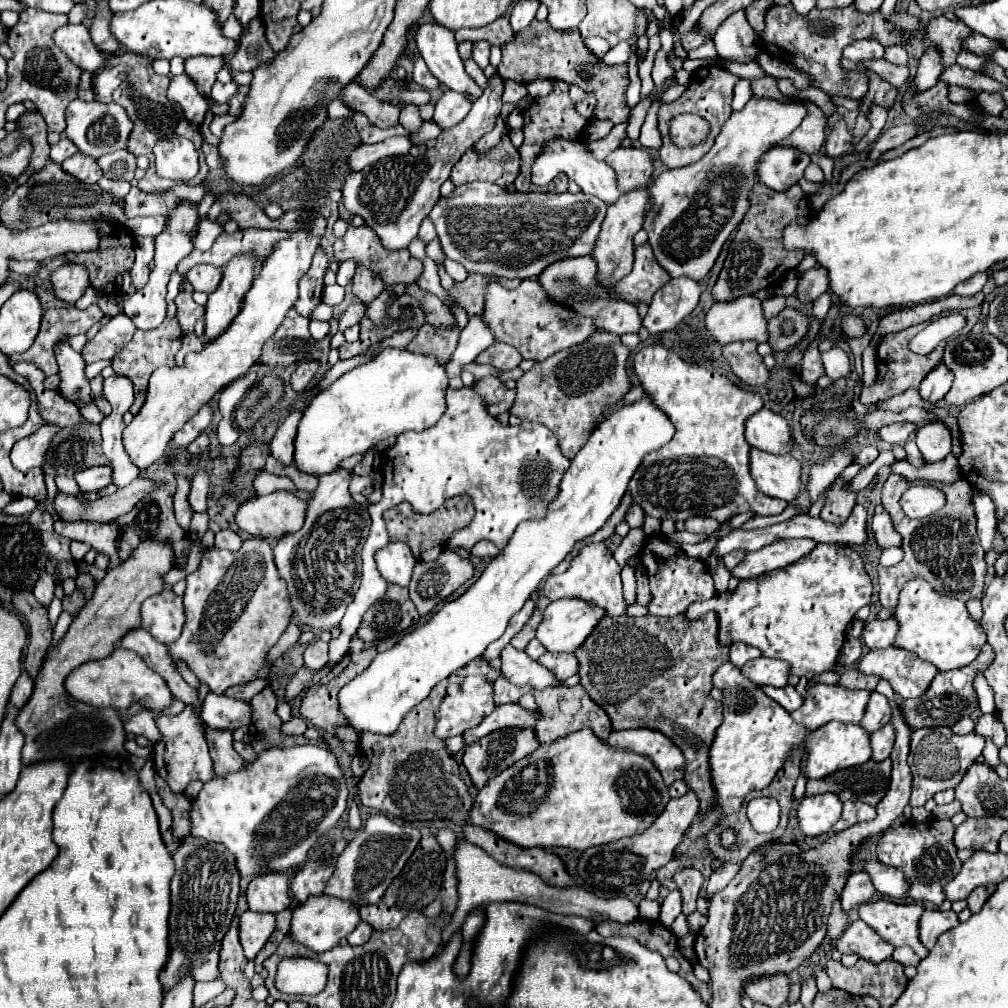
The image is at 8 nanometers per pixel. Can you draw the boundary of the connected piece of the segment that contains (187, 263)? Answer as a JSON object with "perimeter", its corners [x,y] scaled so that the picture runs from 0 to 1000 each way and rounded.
{"perimeter":[[[243,226],[235,228],[231,232],[219,230],[209,248],[199,250],[191,248],[178,264],[176,270],[184,274],[191,264],[195,262],[211,262],[211,264],[223,264],[231,254],[241,252],[241,250],[255,250],[261,252],[261,256],[269,250],[269,244],[283,236],[285,230],[279,228],[261,228],[261,226]]]}

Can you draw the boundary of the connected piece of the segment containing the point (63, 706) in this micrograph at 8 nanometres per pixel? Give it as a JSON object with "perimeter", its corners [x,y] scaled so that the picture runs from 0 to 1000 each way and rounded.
{"perimeter":[[[144,536],[138,540],[138,544],[134,546],[134,550],[126,556],[120,558],[116,563],[108,565],[106,571],[96,579],[96,585],[92,589],[92,593],[82,601],[82,605],[72,613],[66,629],[63,631],[63,635],[59,637],[59,641],[55,645],[51,645],[43,657],[43,663],[35,675],[35,685],[33,690],[29,692],[29,696],[23,700],[23,704],[19,704],[19,710],[15,714],[17,722],[25,728],[25,740],[23,740],[23,758],[33,758],[39,754],[51,754],[51,752],[64,752],[64,742],[66,742],[66,752],[82,752],[82,750],[96,750],[100,748],[108,748],[108,750],[124,750],[124,724],[122,724],[122,716],[118,714],[118,706],[112,702],[90,702],[86,698],[78,698],[74,694],[68,692],[68,688],[63,683],[63,675],[64,671],[74,665],[78,659],[88,657],[88,655],[98,655],[110,649],[112,639],[122,633],[122,627],[128,627],[136,621],[140,621],[140,611],[138,611],[138,603],[142,599],[144,593],[158,589],[162,585],[162,575],[160,571],[174,560],[172,554],[172,546],[162,540],[162,538],[154,538],[154,536]]]}

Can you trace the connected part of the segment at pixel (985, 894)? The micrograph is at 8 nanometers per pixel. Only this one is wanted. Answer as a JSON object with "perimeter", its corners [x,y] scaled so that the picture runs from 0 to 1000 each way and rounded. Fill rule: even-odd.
{"perimeter":[[[987,877],[967,881],[967,883],[963,885],[963,889],[959,891],[959,895],[961,895],[961,903],[963,903],[963,905],[971,905],[973,899],[977,897],[977,893],[979,893],[985,885],[987,885]]]}

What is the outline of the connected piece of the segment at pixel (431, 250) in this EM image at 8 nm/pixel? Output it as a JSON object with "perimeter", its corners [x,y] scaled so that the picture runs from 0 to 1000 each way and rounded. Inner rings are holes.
{"perimeter":[[[432,236],[432,238],[428,238],[428,240],[424,242],[422,250],[424,250],[424,254],[426,254],[428,258],[432,258],[434,262],[439,262],[439,260],[441,260],[441,252],[439,252],[438,242],[436,242],[436,238],[434,238],[434,236]]]}

